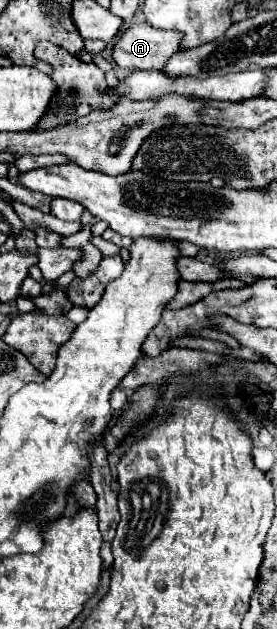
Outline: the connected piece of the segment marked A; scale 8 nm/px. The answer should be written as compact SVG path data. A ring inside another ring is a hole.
M136 23L116 39L112 59L124 69L164 69L164 63L176 53L180 39L182 35L176 31Z

